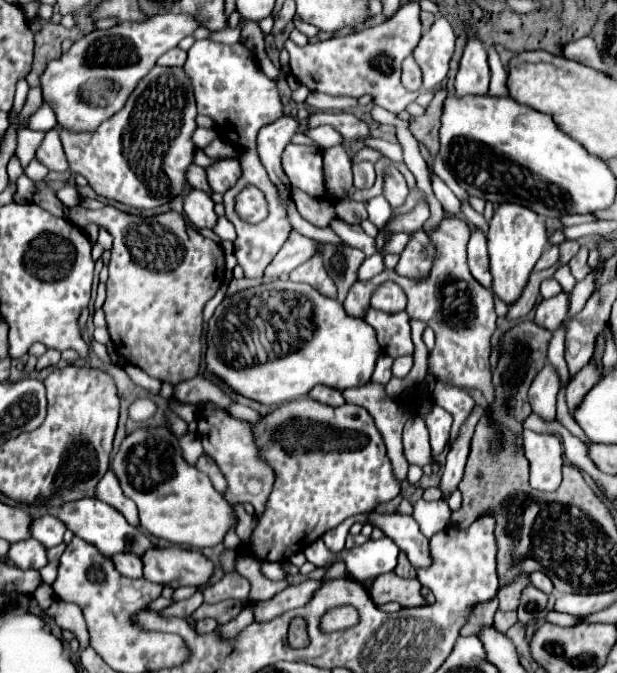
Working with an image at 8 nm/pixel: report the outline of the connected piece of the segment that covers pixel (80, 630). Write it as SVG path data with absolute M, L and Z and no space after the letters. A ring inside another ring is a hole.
M57 600L51 604L51 608L45 610L47 616L51 616L53 620L57 620L57 624L65 630L71 630L77 634L77 640L81 648L87 648L87 644L90 642L89 634L87 634L87 628L85 628L85 618L83 618L83 612L77 604L69 604L69 602L63 602L63 600Z

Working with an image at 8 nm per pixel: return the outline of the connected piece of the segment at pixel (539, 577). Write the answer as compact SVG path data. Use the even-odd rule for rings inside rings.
M533 572L533 574L531 574L531 584L533 584L535 588L543 590L545 594L551 594L551 590L553 590L551 580L549 580L549 578L547 578L543 572Z

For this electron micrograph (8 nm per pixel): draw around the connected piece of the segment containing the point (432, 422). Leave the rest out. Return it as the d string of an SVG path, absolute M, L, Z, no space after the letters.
M433 404L433 408L427 414L423 414L421 418L429 430L431 452L433 452L433 456L439 456L449 442L449 430L451 430L453 416L449 412L445 412L441 406Z

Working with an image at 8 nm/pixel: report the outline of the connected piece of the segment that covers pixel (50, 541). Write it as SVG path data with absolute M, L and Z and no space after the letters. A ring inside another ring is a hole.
M41 516L31 524L31 536L39 540L45 548L53 548L63 542L65 524L61 524L55 516Z

